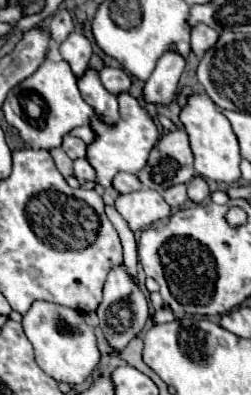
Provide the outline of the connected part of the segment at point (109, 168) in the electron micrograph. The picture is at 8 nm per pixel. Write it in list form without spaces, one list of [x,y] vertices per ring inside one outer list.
[[[123,91],[117,95],[117,101],[119,101],[119,119],[115,123],[103,123],[103,119],[99,119],[99,115],[93,115],[91,123],[89,123],[95,133],[95,139],[87,145],[87,161],[97,171],[97,183],[101,187],[109,187],[113,177],[119,171],[137,175],[145,167],[149,151],[161,137],[147,107],[139,99],[135,99],[131,93]]]

